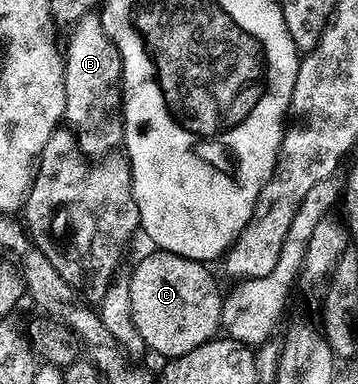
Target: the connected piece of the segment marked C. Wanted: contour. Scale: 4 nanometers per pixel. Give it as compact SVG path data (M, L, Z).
M160 249L152 250L135 266L130 278L128 277L127 286L132 301L133 320L149 351L154 350L168 360L178 358L192 352L200 344L211 341L219 333L224 296L209 270L205 263Z

